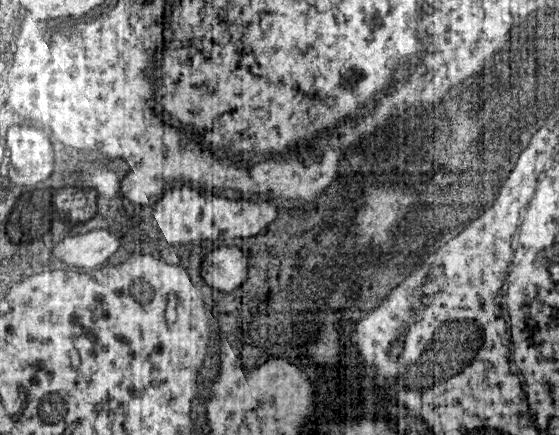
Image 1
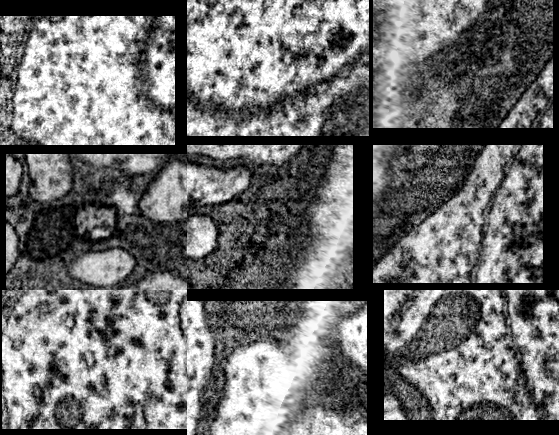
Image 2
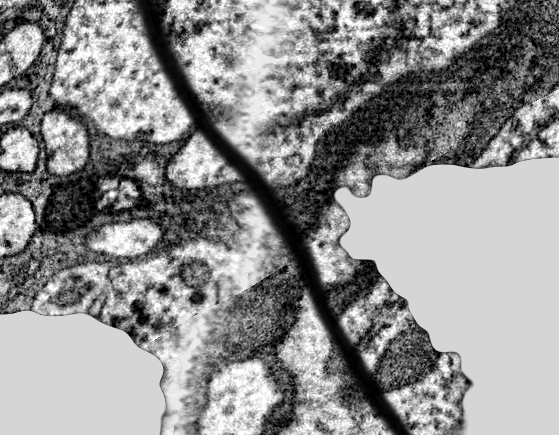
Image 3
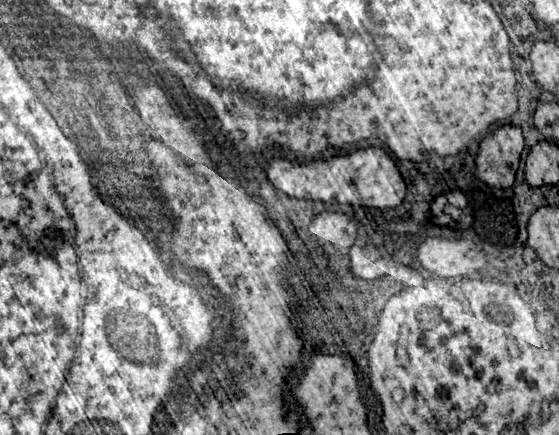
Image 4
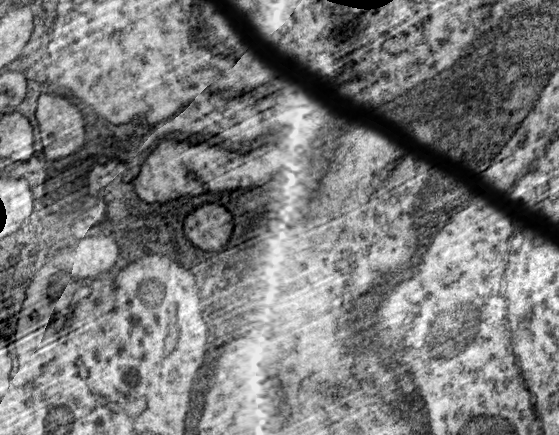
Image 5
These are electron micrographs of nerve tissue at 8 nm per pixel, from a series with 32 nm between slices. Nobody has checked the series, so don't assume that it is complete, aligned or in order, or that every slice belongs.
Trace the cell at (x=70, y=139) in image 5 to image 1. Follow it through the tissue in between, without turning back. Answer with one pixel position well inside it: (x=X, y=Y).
(x=31, y=154)

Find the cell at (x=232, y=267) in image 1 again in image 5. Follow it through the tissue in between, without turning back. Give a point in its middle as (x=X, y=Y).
(x=209, y=227)

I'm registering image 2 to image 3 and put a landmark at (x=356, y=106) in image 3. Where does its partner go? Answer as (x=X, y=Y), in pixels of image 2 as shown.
(x=358, y=75)

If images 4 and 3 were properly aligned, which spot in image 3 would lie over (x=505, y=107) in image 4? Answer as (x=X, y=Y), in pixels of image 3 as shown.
(x=63, y=90)

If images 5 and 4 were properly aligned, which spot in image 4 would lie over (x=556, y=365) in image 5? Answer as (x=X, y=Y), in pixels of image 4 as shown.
(x=29, y=374)

